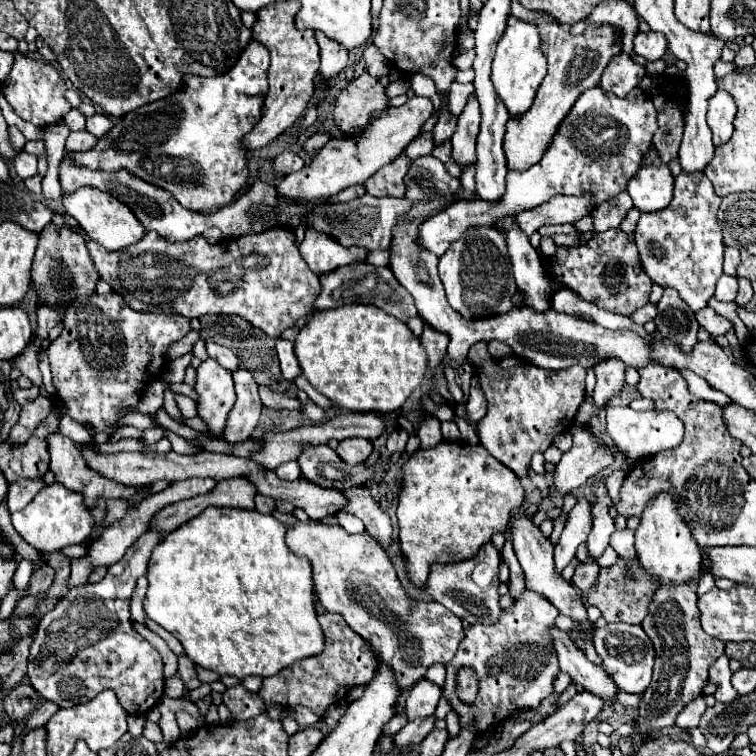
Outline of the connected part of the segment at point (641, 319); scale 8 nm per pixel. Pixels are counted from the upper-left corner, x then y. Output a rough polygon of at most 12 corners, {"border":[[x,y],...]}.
{"border":[[647,303],[629,315],[635,323],[645,325],[657,315],[657,305]]}

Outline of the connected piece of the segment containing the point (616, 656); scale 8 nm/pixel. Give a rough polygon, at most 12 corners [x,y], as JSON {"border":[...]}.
{"border":[[607,623],[593,645],[627,693],[651,681],[655,649],[641,625]]}

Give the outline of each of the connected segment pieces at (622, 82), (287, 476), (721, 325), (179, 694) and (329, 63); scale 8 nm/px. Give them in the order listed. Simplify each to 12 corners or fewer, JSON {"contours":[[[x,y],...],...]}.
{"contours":[[[619,53],[605,67],[599,85],[625,97],[645,75],[643,65]],[[297,461],[281,463],[275,469],[279,479],[301,479]],[[711,307],[695,313],[711,335],[727,335],[733,323]],[[179,673],[165,681],[165,695],[185,699],[189,689]],[[315,33],[321,55],[321,75],[333,79],[347,67],[347,49]]]}

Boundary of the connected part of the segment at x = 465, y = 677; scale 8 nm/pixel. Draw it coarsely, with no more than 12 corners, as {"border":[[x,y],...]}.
{"border":[[471,667],[457,669],[457,695],[473,705],[479,691],[477,673]]}

